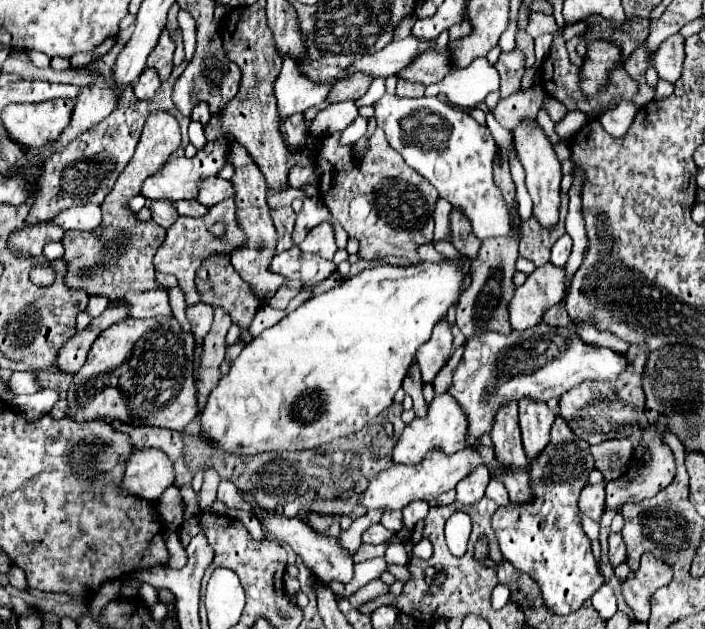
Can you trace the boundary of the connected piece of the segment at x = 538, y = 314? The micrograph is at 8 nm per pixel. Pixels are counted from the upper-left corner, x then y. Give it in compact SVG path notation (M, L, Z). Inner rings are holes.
M547 262L535 268L523 286L515 290L509 304L513 330L527 330L541 324L543 314L565 296L565 268Z

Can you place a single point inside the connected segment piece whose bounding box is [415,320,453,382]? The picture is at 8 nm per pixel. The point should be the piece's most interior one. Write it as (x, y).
(431, 357)

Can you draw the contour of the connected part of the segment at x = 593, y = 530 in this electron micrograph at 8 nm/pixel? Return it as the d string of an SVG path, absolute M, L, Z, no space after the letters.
M579 514L581 520L581 526L585 534L587 534L588 538L591 541L599 539L599 523L593 521L589 517L585 516L584 514Z

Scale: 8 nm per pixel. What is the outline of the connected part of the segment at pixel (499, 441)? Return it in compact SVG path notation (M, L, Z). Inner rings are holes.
M517 402L505 404L505 408L497 410L497 416L493 416L493 428L491 428L491 440L497 454L497 466L527 466L527 456L521 444L521 430L517 420Z

